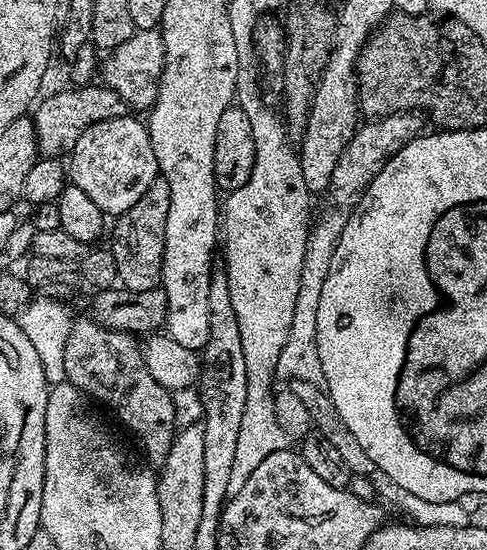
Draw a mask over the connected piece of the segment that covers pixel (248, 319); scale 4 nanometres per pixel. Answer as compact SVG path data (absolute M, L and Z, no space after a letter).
M243 68L238 75L236 105L248 115L252 123L252 139L256 139L256 163L252 175L244 187L229 194L224 201L224 243L226 239L226 262L224 268L228 275L228 287L232 291L232 307L236 307L236 323L240 323L240 343L244 343L244 363L248 371L248 399L244 407L244 419L240 423L240 436L236 438L236 459L232 463L231 481L228 483L229 498L234 497L244 487L248 475L260 467L268 455L284 451L288 438L280 419L276 417L274 406L274 377L278 373L278 356L288 339L292 327L292 311L296 311L296 291L300 291L300 273L306 254L306 243L312 228L310 217L310 188L300 175L300 159L295 146L286 142L288 129L283 118L278 117L266 106L258 81L250 69Z

